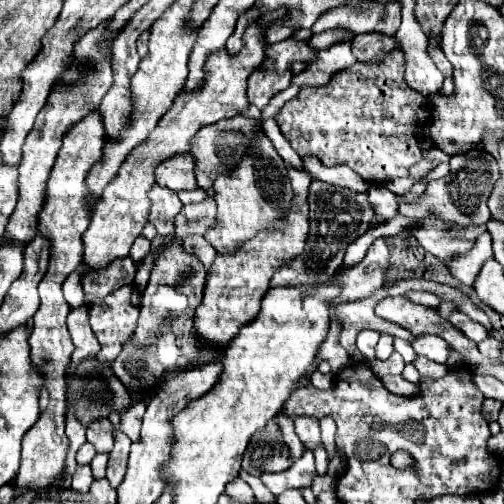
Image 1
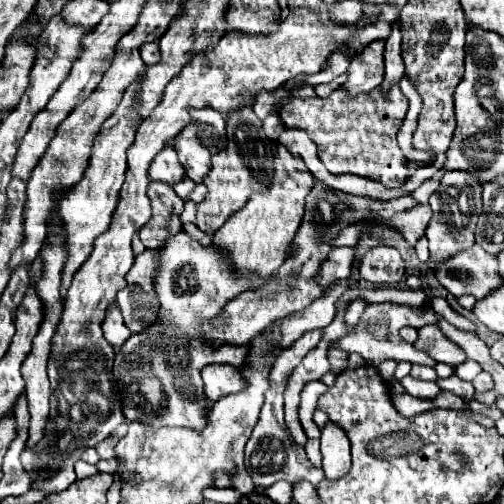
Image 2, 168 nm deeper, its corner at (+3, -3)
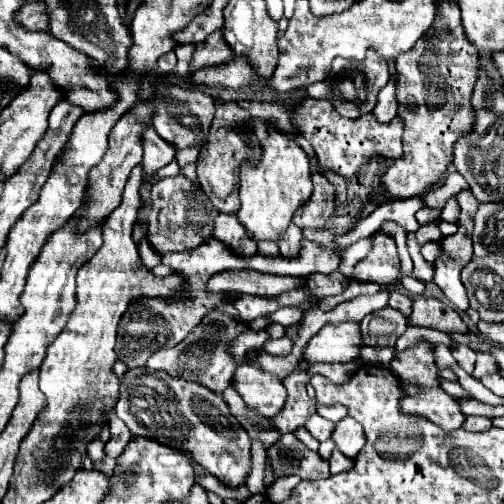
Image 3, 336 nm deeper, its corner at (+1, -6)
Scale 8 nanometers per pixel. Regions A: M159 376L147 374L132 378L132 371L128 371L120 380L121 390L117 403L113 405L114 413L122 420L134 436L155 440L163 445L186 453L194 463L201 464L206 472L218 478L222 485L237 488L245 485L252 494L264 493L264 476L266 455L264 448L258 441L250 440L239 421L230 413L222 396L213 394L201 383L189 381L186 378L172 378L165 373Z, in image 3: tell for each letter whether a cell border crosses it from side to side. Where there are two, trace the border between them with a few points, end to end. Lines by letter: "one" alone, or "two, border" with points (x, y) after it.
A: two, border (252, 441), (250, 445), (251, 468), (244, 484)

